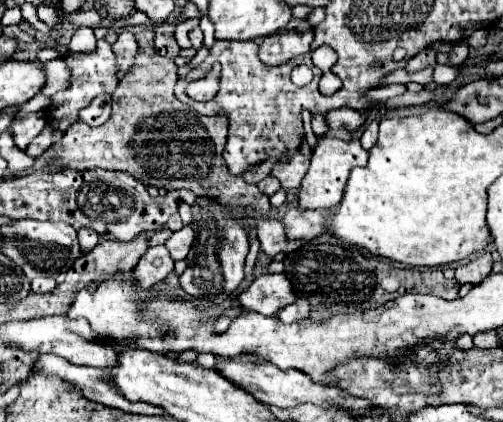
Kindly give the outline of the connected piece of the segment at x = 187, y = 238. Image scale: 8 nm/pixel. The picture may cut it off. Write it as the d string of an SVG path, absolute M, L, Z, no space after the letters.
M184 226L182 230L178 230L170 236L170 240L166 242L166 248L170 250L170 256L174 260L184 260L192 242L194 242L194 230L190 226Z

